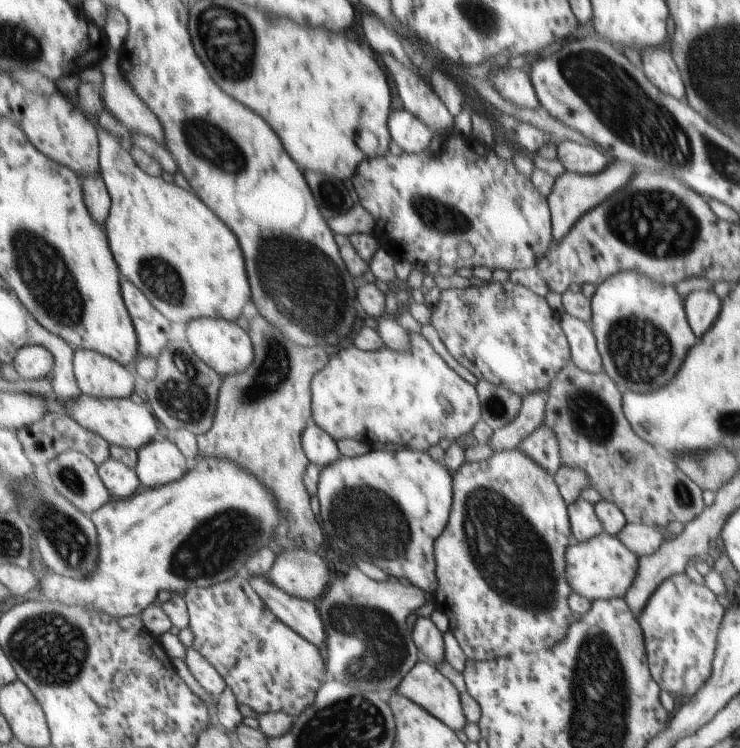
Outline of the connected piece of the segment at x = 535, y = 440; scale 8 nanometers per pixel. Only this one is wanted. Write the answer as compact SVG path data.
M538 426L521 442L519 448L553 475L558 474L565 465L562 453L559 452L559 439L555 432L548 428Z

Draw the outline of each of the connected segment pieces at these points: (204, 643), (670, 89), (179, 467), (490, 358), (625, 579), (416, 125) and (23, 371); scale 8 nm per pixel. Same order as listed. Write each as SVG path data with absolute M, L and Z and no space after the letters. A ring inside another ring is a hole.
M247 573L213 587L192 587L185 595L190 627L195 632L194 646L210 659L234 689L239 702L249 706L252 713L260 716L274 711L298 718L316 704L319 692L327 683L326 671L329 670L319 646L305 639L267 605Z
M643 48L640 50L643 71L660 92L676 97L676 100L686 98L686 82L683 80L679 65L674 55L660 48Z
M159 435L154 442L139 450L139 457L136 469L145 489L161 487L183 479L191 465L173 436Z
M486 281L480 286L471 285L464 289L443 289L438 303L432 306L431 323L438 331L440 340L448 352L469 370L478 381L488 381L497 387L523 398L528 393L544 391L552 379L571 362L571 349L567 335L560 328L554 309L545 297L522 286L504 288L498 281Z
M606 531L590 540L572 544L566 554L566 573L574 592L592 602L598 599L624 597L638 572L638 557L619 539Z
M406 109L390 112L388 131L404 153L416 154L427 151L426 148L435 134L428 124L424 124L419 117Z
M28 345L19 352L14 365L17 372L28 380L51 379L55 356L44 345Z

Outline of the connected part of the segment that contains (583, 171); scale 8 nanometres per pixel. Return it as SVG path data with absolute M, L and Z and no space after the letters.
M567 140L557 145L557 158L566 171L581 175L598 174L608 167L608 157L594 144Z

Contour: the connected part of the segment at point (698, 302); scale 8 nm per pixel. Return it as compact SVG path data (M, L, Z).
M700 290L688 295L686 305L691 328L698 338L702 338L719 318L722 301L713 290Z

